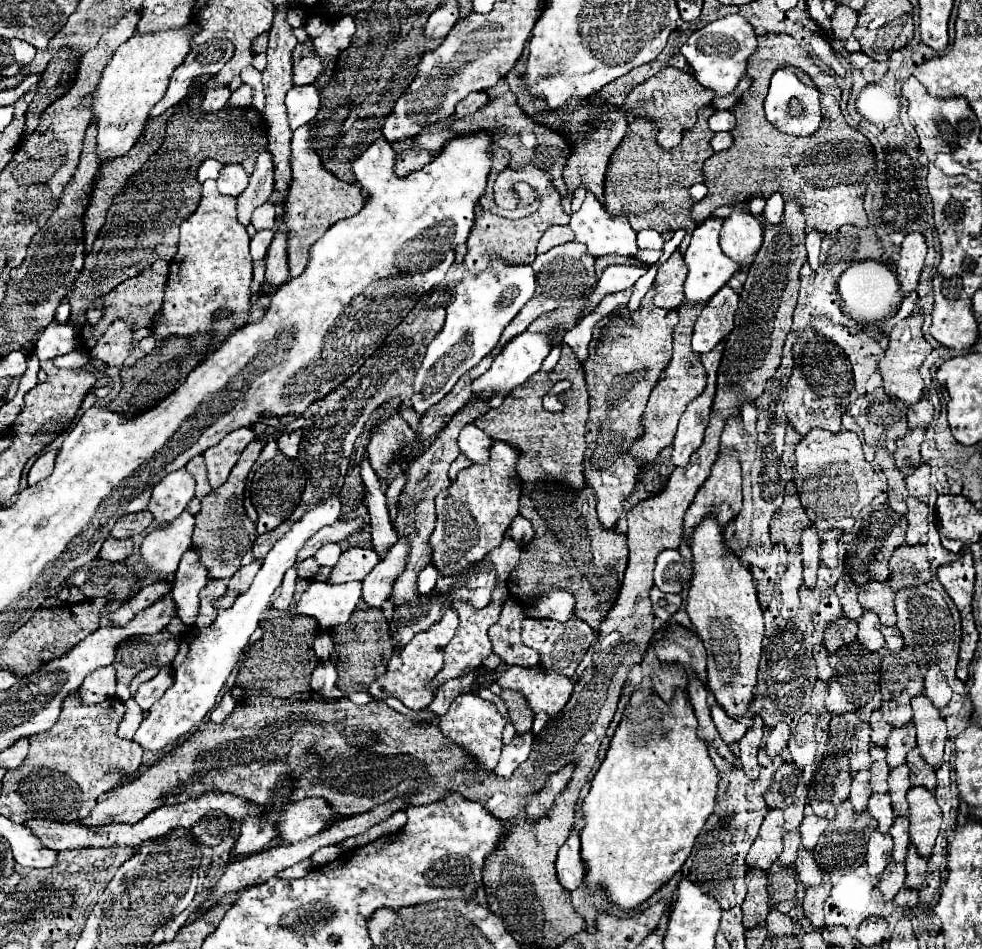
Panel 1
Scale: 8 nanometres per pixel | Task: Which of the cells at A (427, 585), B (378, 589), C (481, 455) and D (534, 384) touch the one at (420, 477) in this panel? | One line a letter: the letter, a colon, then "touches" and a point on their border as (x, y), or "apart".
A: touches (417, 578)
B: touches (404, 564)
C: touches (459, 434)
D: touches (481, 414)

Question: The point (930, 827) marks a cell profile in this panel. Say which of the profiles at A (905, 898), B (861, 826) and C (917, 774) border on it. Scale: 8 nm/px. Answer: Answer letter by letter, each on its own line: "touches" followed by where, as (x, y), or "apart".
A: apart
B: apart
C: touches (922, 786)

